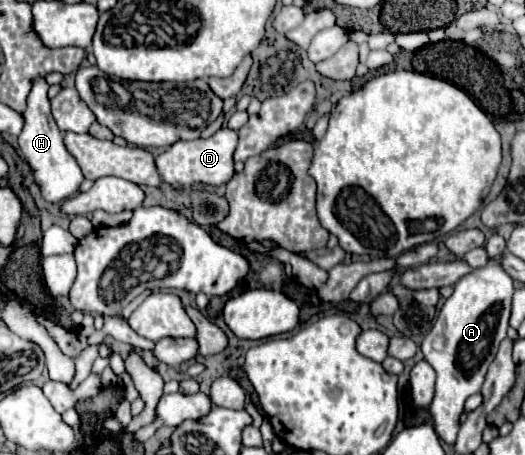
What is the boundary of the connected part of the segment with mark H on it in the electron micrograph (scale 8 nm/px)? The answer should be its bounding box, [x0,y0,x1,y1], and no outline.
[18,78,82,202]

